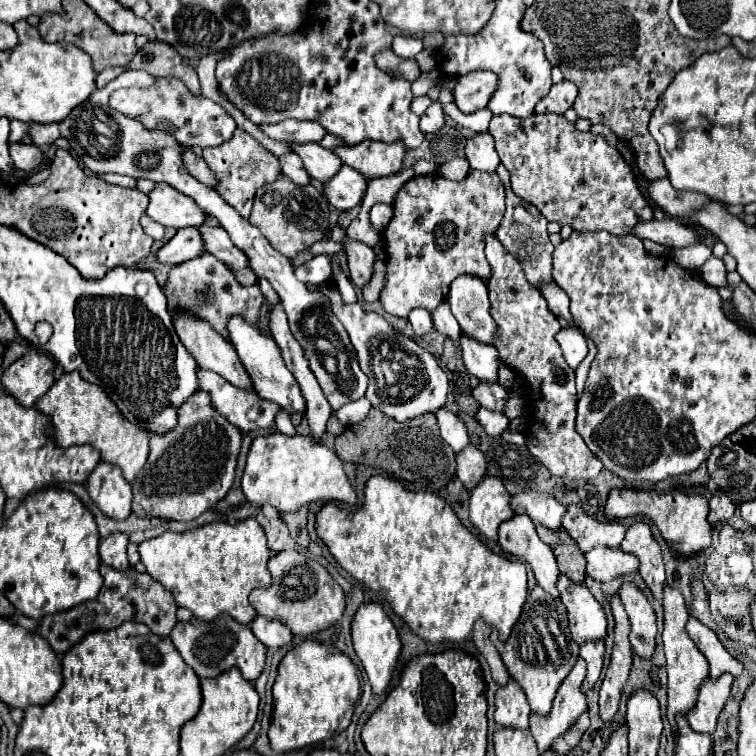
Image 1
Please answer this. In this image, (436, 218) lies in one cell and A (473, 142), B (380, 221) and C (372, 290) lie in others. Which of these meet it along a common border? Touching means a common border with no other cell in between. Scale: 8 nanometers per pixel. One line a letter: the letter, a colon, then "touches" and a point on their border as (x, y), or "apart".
A: touches (483, 170)
B: touches (389, 220)
C: touches (386, 278)

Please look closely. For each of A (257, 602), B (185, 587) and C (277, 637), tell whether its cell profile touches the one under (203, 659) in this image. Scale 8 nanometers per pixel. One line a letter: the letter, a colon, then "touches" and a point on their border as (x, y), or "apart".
A: apart
B: touches (218, 615)
C: touches (257, 637)

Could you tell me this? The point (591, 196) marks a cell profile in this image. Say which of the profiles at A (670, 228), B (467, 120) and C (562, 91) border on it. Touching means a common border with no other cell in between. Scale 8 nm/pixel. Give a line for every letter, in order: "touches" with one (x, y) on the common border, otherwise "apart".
A: touches (638, 223)
B: touches (489, 122)
C: touches (549, 112)

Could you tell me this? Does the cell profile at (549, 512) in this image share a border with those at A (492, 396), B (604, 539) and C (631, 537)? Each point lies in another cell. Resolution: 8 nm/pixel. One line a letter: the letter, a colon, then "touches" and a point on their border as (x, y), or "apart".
A: apart
B: touches (561, 517)
C: apart

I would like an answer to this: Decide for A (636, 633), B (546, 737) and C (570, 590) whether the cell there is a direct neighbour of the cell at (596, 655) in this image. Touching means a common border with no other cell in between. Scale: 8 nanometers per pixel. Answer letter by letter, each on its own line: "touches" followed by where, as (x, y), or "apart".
A: apart
B: touches (585, 673)
C: touches (592, 638)

